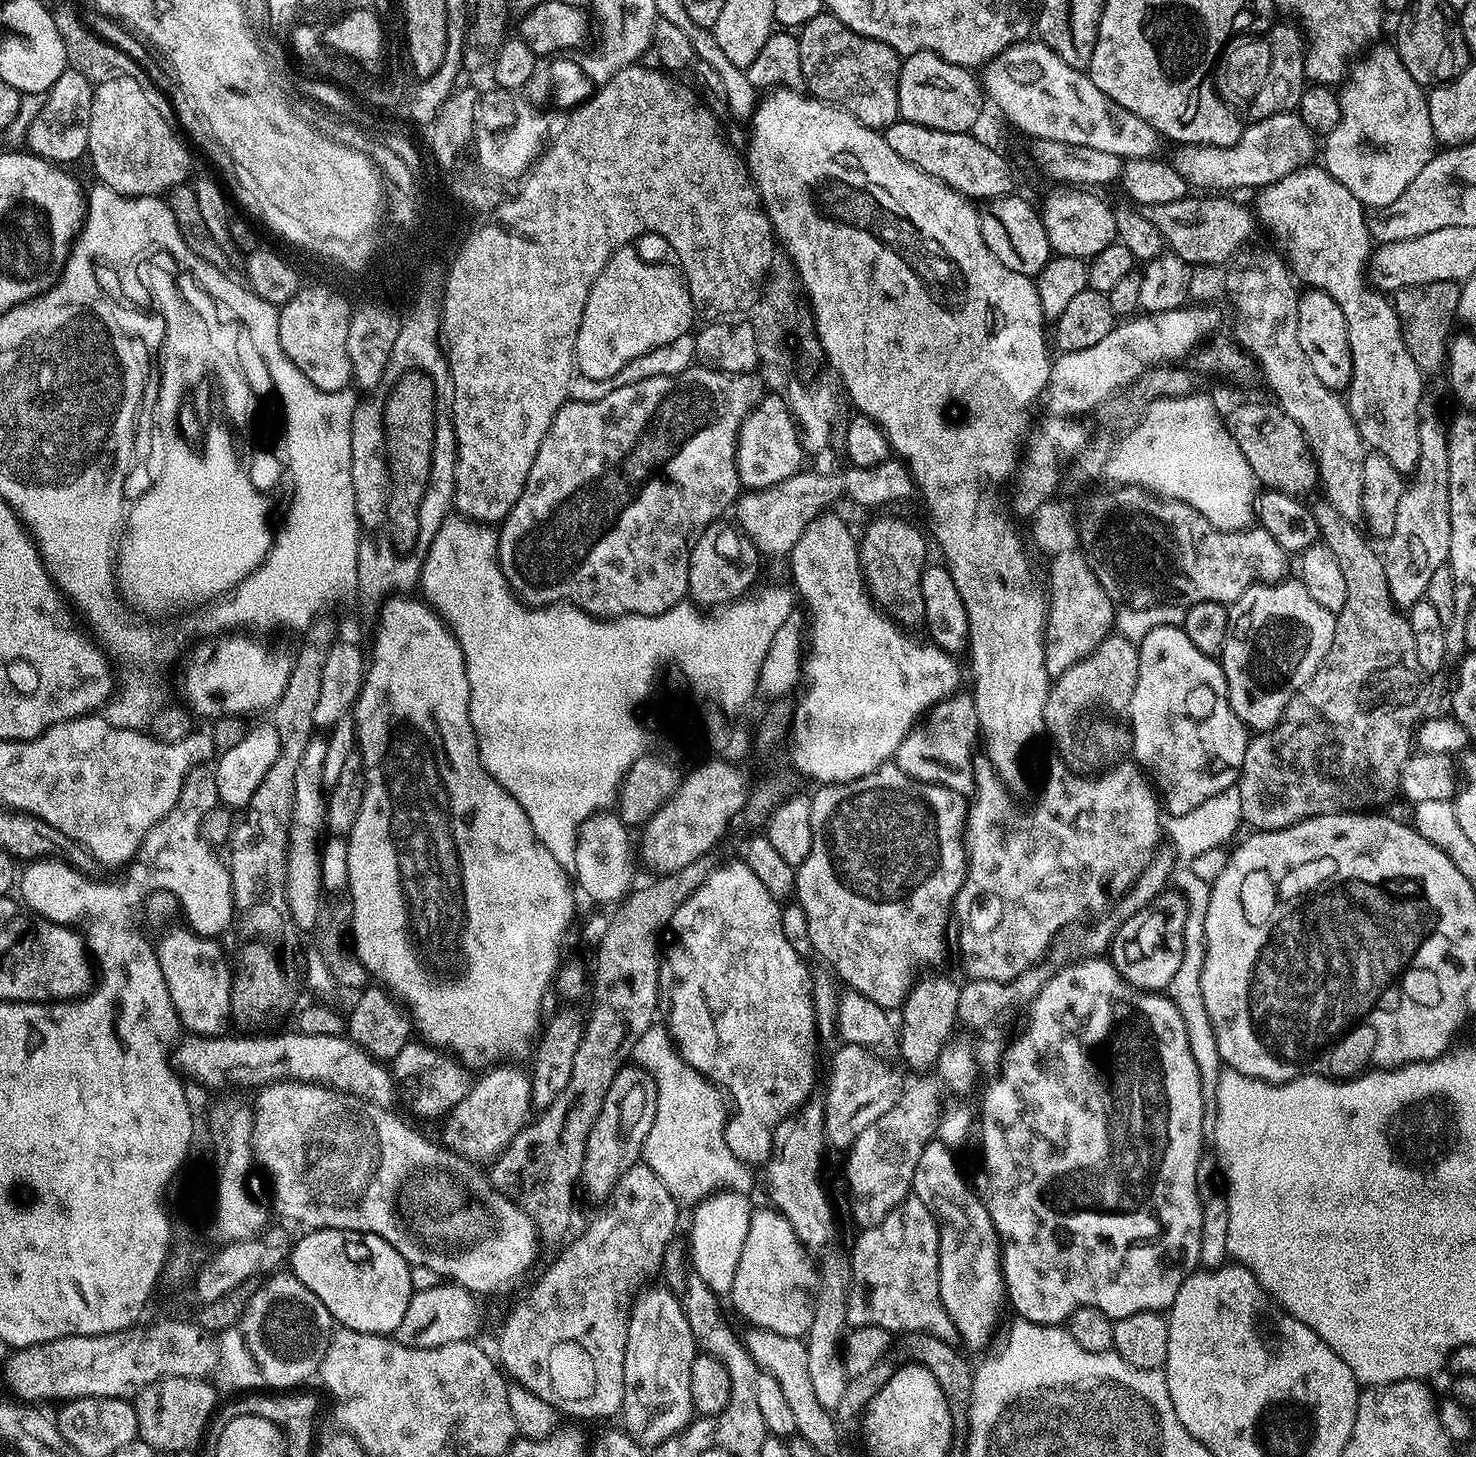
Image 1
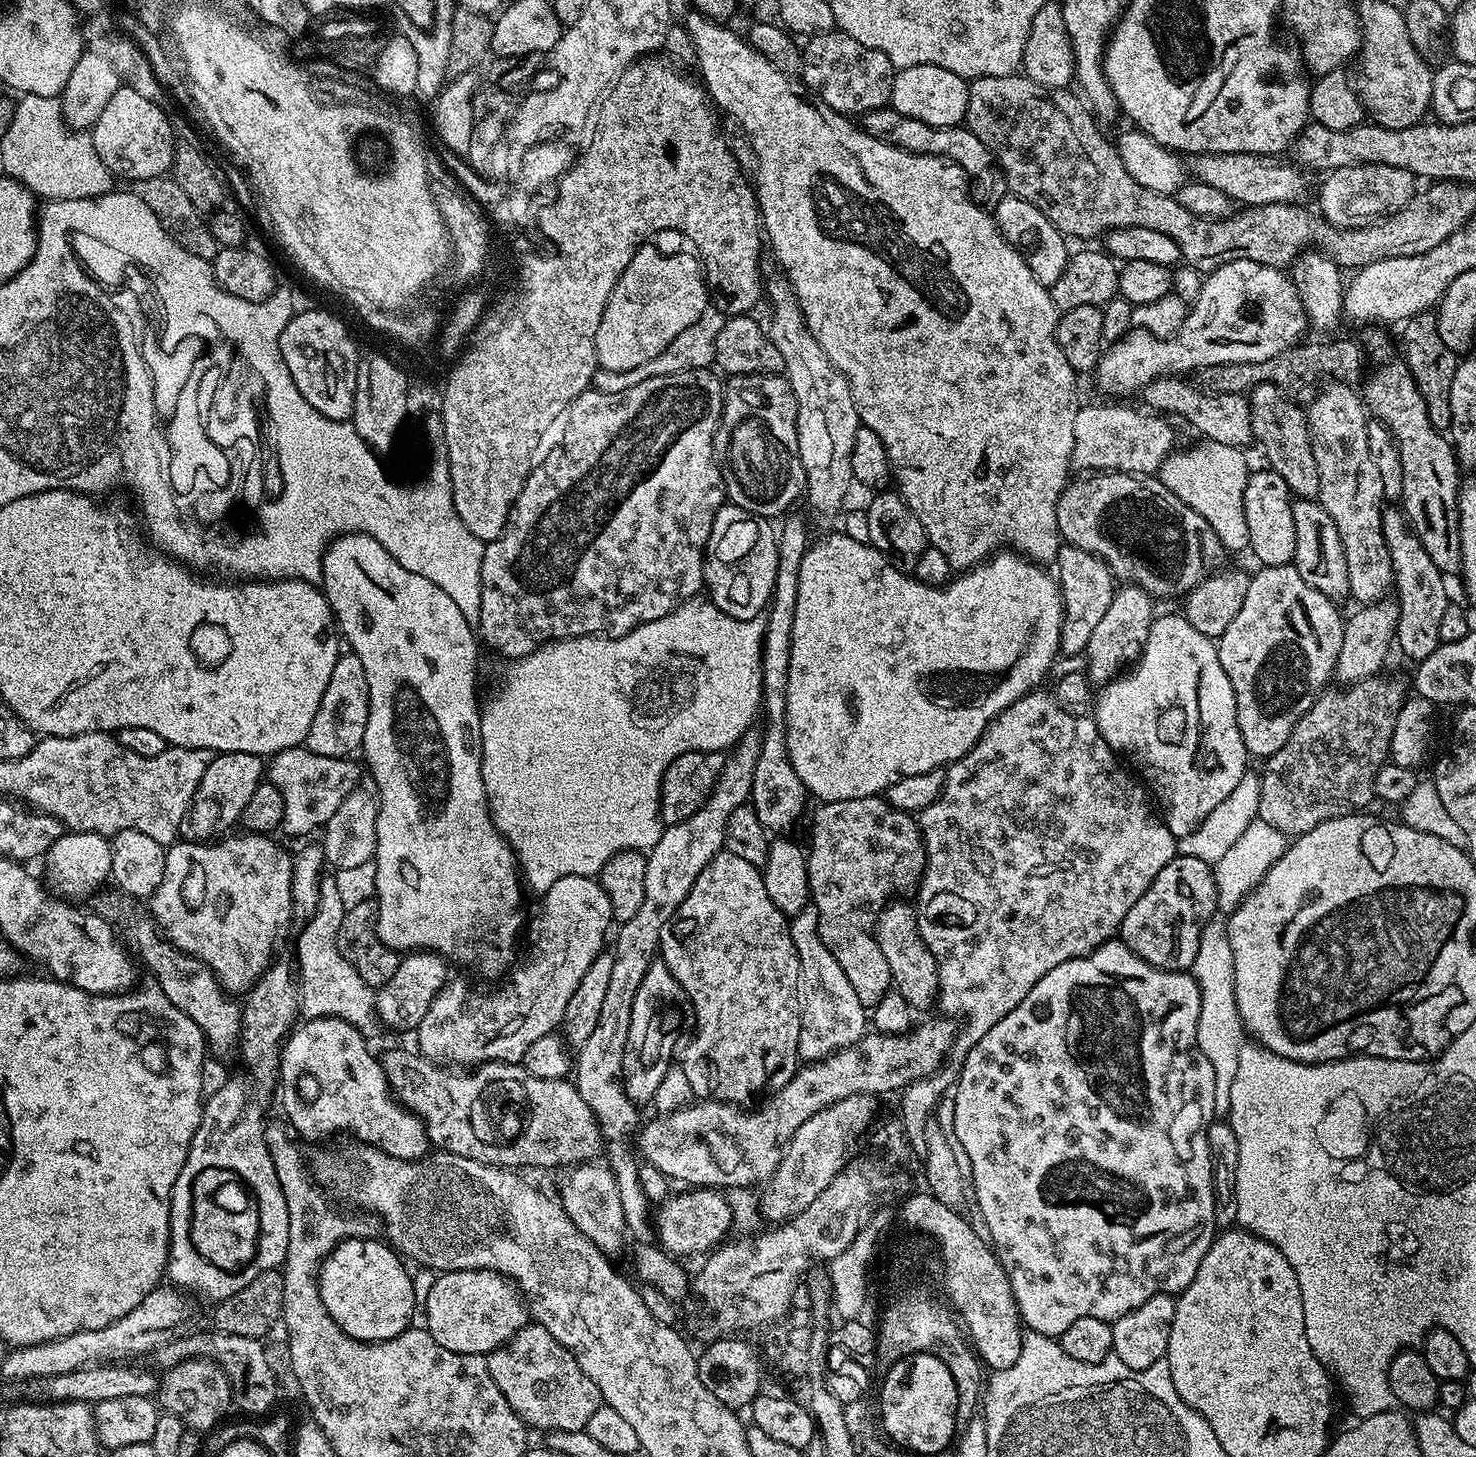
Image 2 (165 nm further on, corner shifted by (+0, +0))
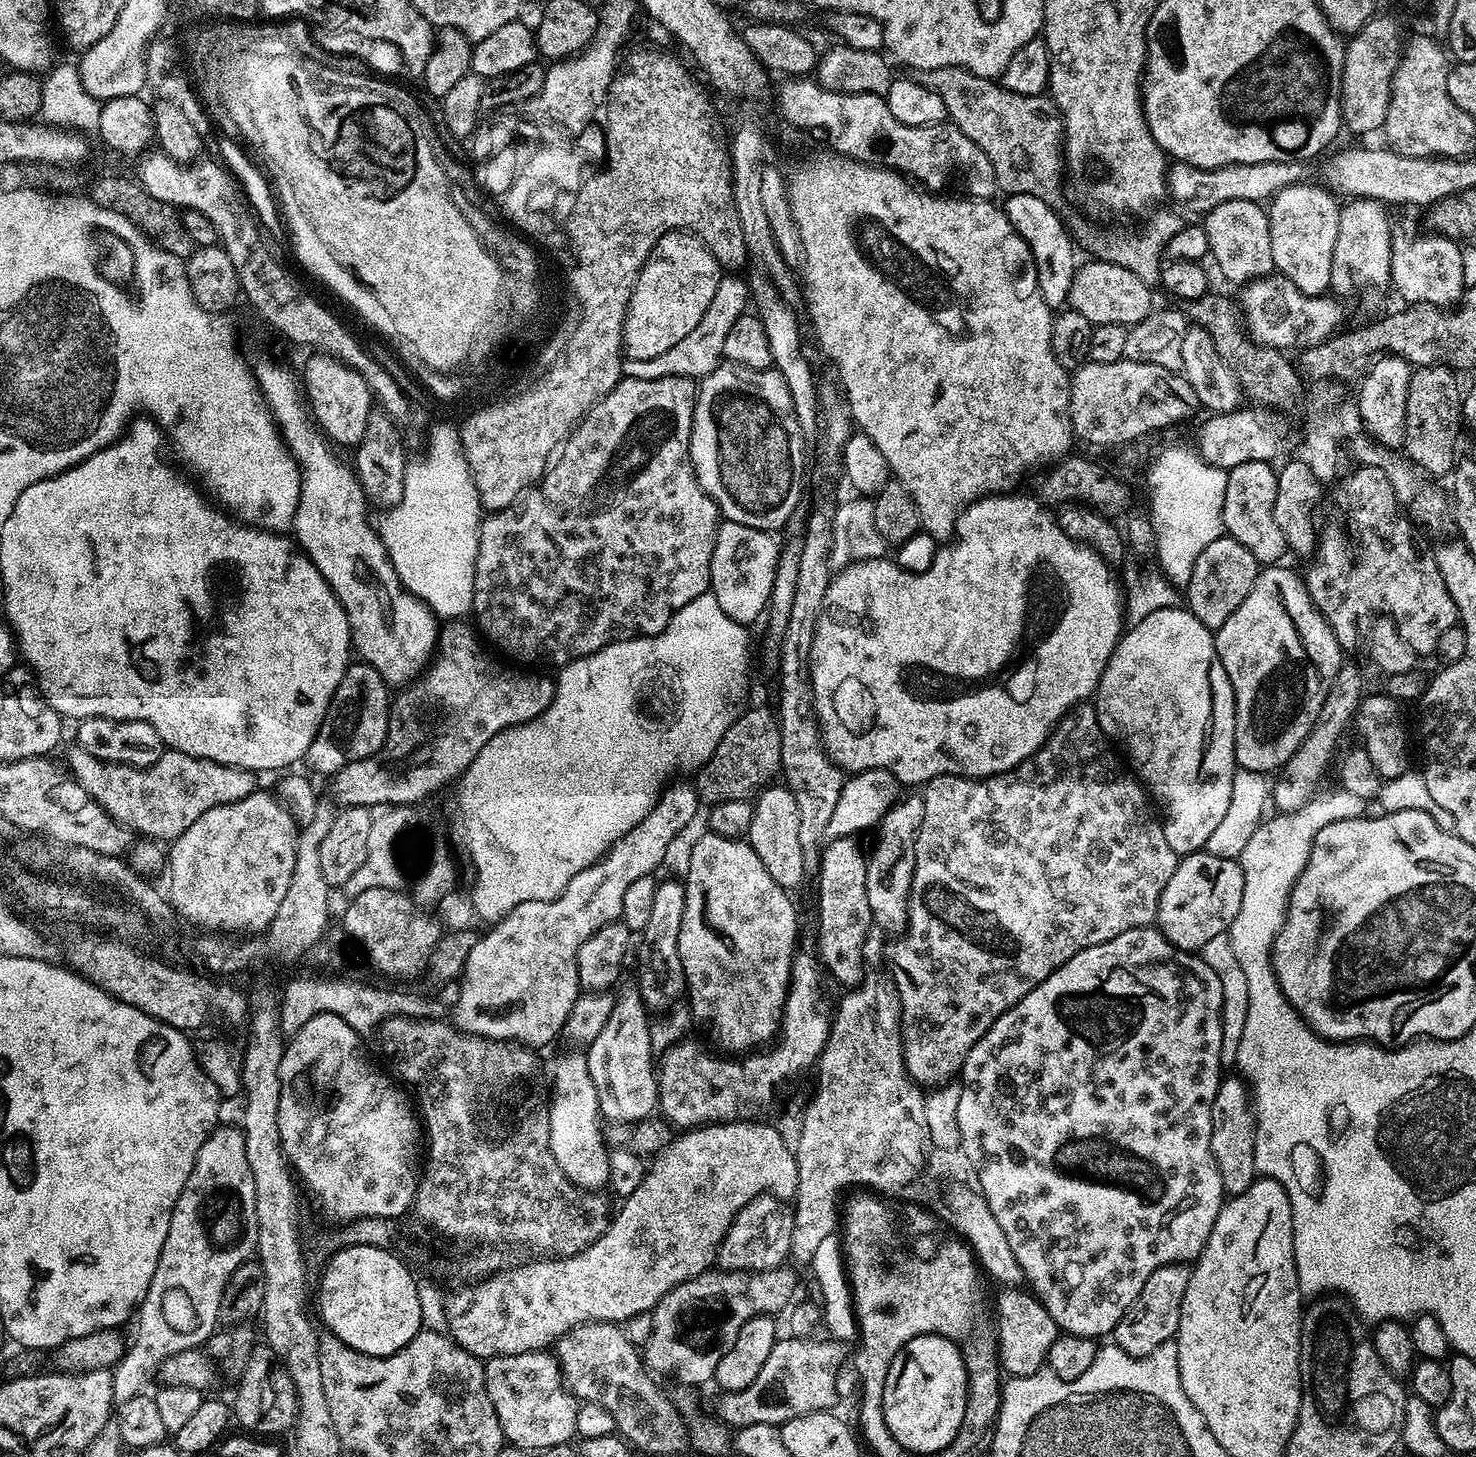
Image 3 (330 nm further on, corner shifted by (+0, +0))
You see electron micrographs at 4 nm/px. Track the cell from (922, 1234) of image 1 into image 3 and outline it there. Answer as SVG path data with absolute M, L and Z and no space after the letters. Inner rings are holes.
M1005 1287L994 1302L995 1333L999 1339L1000 1367L1009 1377L1029 1376L1041 1371L1048 1359L1050 1346L1056 1340L1058 1329L1054 1318L1040 1305L1031 1291L1019 1287Z

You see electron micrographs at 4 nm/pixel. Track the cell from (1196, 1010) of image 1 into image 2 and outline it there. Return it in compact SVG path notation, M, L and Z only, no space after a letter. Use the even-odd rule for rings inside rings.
M1221 913L1213 915L1203 928L1198 957L1192 963L1190 974L1198 982L1200 992L1198 1044L1214 1067L1214 1118L1222 1122L1230 1112L1230 1091L1238 1074L1239 1051L1246 1033L1234 997L1234 954L1231 953L1227 919Z

